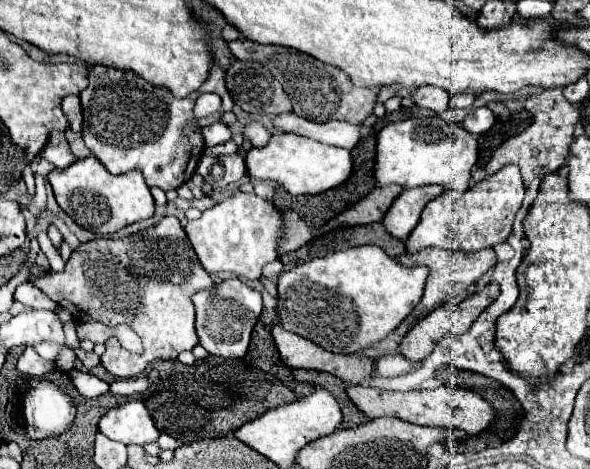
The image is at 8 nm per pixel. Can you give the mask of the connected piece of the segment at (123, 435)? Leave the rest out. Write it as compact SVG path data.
M130 400L122 406L108 410L100 418L98 428L110 440L118 440L126 446L130 444L144 446L156 442L160 436L160 430L152 422L152 416L148 414L146 406L140 400Z

